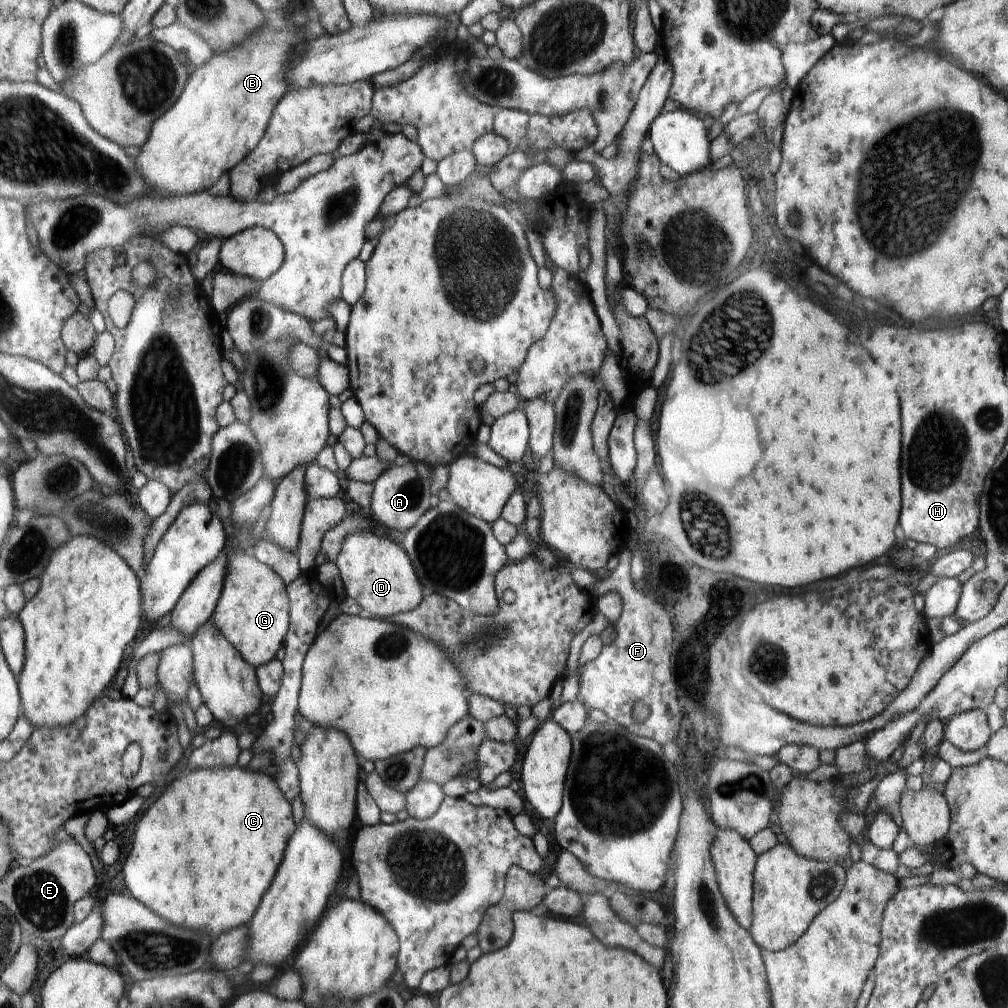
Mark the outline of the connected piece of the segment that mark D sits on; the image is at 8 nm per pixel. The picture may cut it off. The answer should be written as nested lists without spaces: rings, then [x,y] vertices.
[[[350,531],[335,562],[347,596],[354,598],[362,613],[375,619],[413,611],[422,603],[421,581],[403,546],[382,538],[374,531]]]

